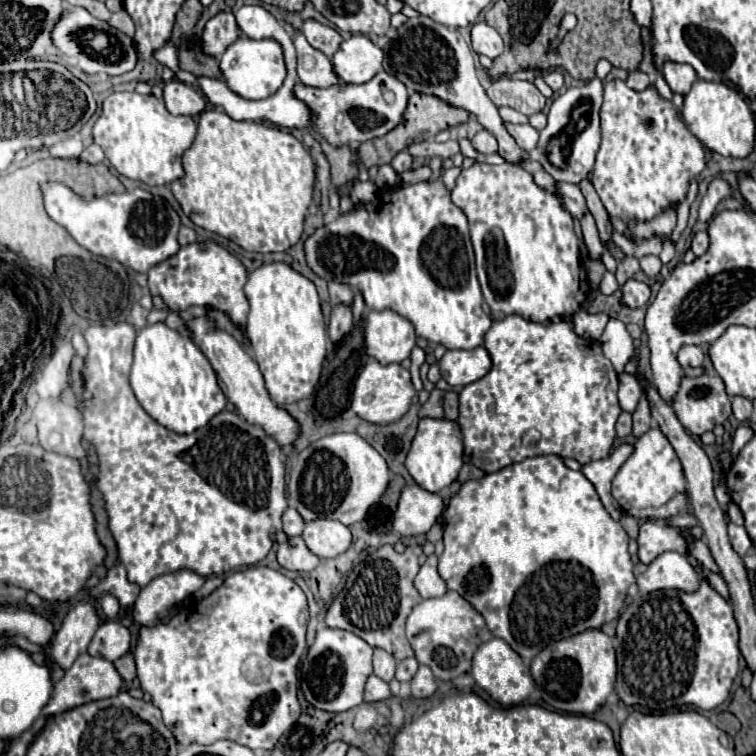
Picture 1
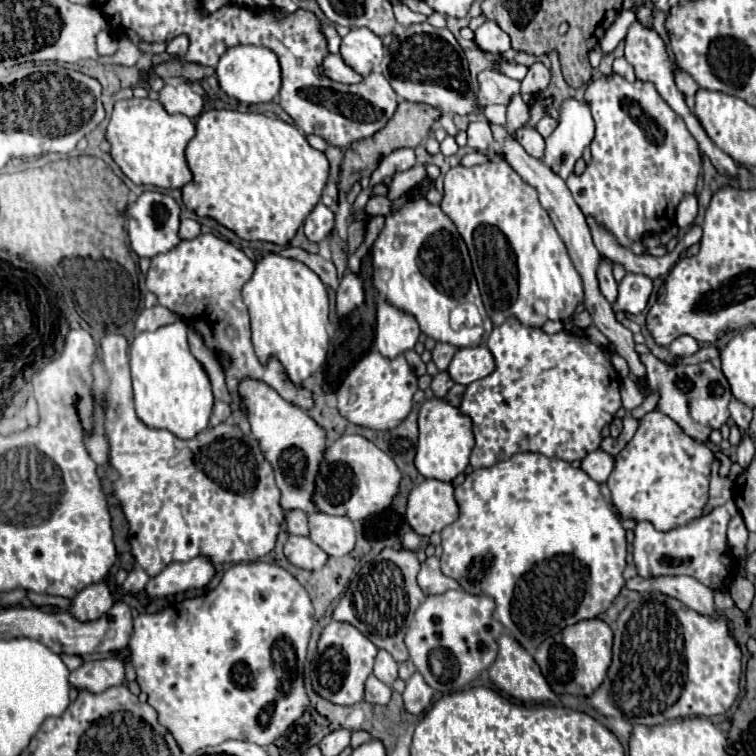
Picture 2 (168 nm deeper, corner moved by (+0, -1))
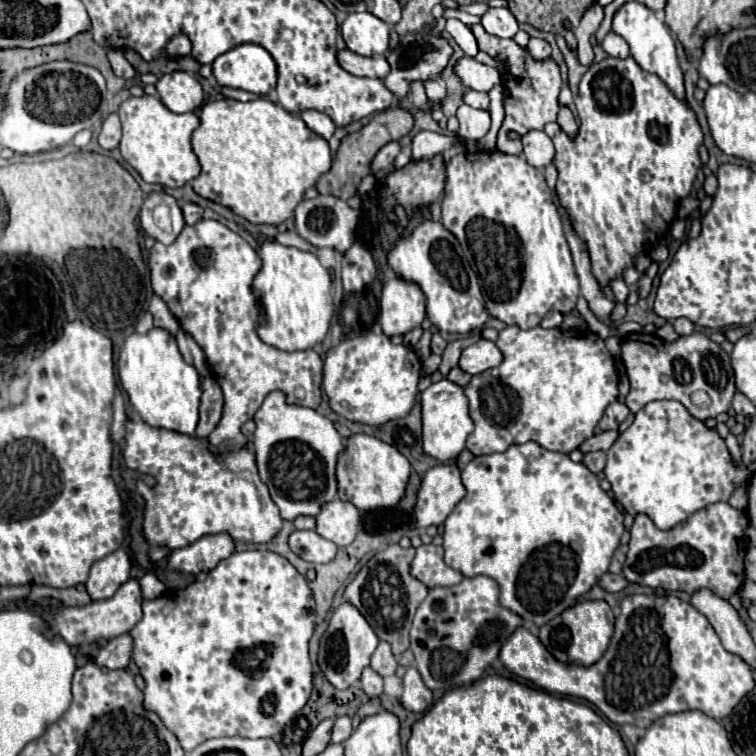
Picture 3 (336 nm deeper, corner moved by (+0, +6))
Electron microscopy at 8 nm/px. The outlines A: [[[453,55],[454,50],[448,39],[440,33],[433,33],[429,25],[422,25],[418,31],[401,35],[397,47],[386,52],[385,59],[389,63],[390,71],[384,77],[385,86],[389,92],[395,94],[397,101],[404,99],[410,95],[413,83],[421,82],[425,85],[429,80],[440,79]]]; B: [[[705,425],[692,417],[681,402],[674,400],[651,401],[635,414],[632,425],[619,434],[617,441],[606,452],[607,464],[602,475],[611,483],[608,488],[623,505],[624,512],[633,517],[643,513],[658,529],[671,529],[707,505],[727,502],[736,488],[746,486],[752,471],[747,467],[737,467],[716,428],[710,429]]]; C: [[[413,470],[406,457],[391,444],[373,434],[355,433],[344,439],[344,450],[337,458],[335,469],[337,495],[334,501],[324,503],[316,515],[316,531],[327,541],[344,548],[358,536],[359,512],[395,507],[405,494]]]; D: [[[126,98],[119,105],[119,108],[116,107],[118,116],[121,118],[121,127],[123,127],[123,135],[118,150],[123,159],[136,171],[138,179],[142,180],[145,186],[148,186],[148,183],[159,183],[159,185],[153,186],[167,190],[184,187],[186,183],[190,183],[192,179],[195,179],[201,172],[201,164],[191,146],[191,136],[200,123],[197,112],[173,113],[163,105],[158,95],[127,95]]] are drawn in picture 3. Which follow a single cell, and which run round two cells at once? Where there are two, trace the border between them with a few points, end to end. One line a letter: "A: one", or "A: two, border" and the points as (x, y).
A: one
B: one
C: two, border (338, 498), (350, 501), (360, 511)
D: one

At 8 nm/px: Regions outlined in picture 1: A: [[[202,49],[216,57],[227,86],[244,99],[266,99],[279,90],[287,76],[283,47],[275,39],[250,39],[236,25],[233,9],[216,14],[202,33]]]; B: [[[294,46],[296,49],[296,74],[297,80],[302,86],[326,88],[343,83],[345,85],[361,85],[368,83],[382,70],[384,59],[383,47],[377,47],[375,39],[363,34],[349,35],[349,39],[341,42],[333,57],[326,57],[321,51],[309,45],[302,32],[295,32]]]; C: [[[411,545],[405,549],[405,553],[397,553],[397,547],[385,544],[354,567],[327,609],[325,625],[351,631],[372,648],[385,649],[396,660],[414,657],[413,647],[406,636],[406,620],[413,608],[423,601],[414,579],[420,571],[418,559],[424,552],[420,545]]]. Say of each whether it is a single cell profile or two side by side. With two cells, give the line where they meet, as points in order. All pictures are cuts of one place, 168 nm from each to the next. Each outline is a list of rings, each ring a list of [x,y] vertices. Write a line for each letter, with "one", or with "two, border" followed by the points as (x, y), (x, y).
A: two, border (241, 33), (219, 56), (219, 60)
B: two, border (330, 58), (333, 73), (340, 82)
C: one

